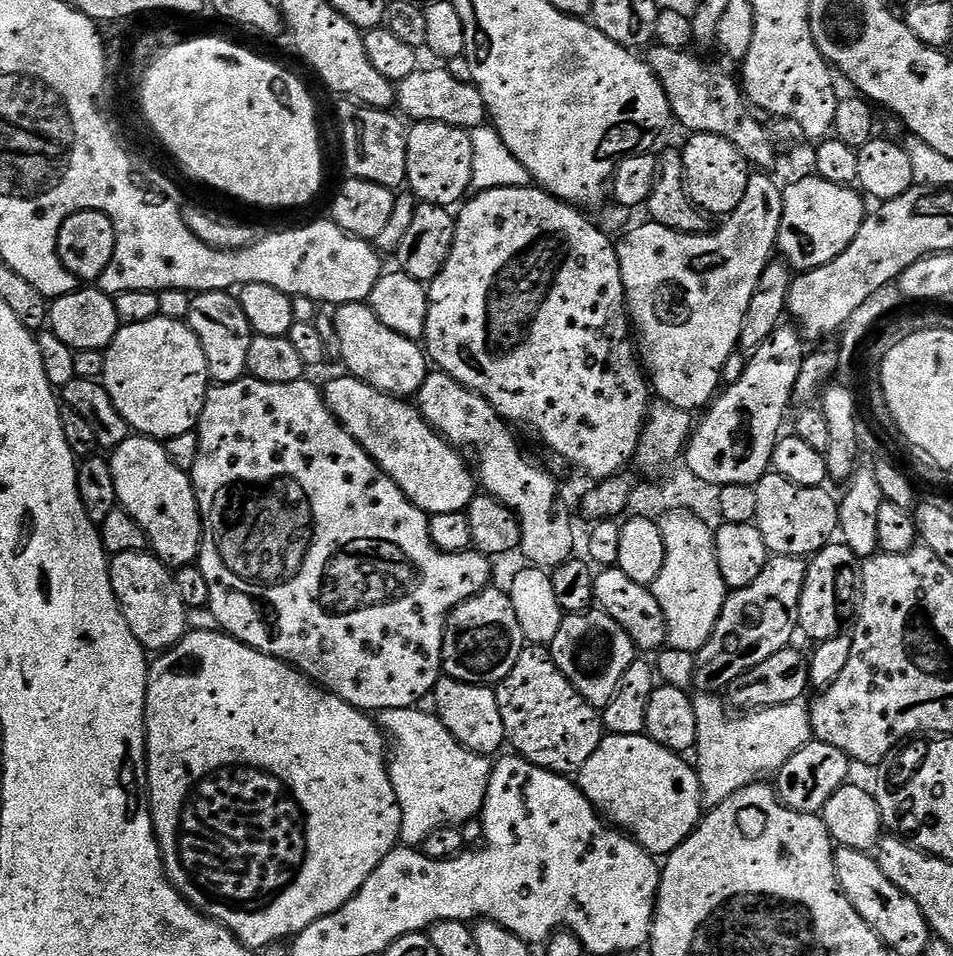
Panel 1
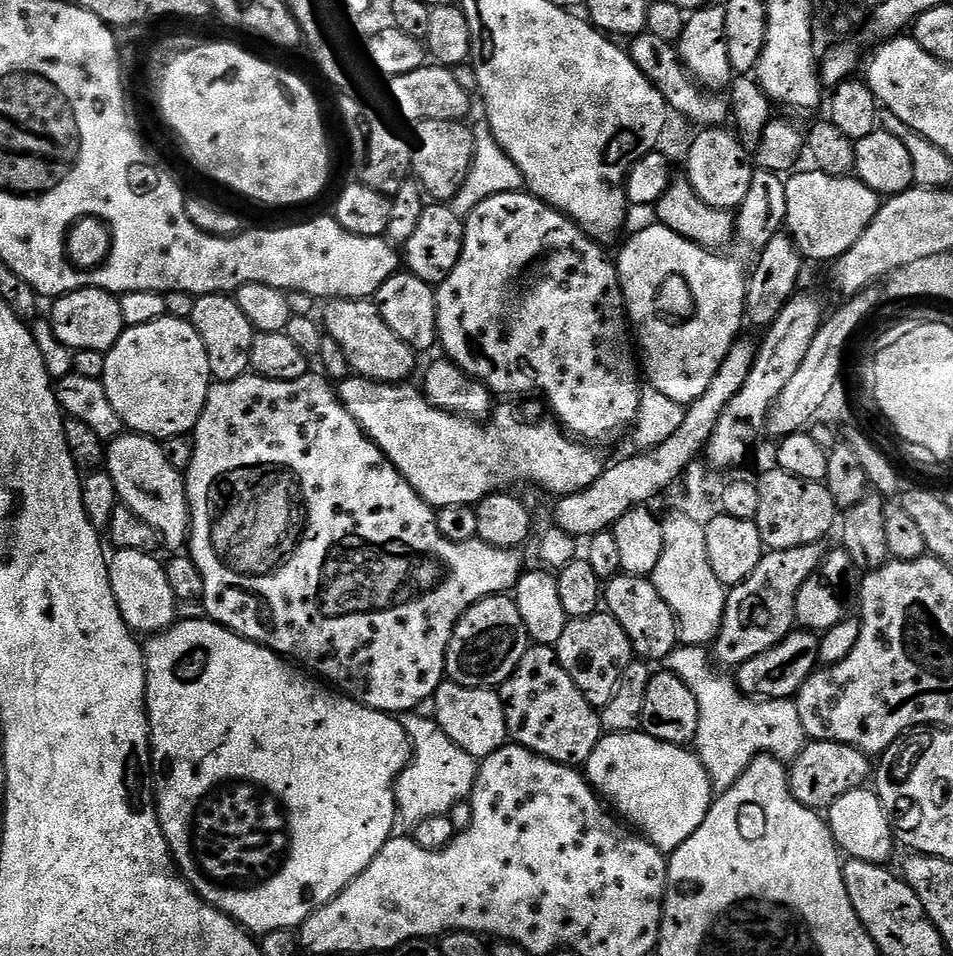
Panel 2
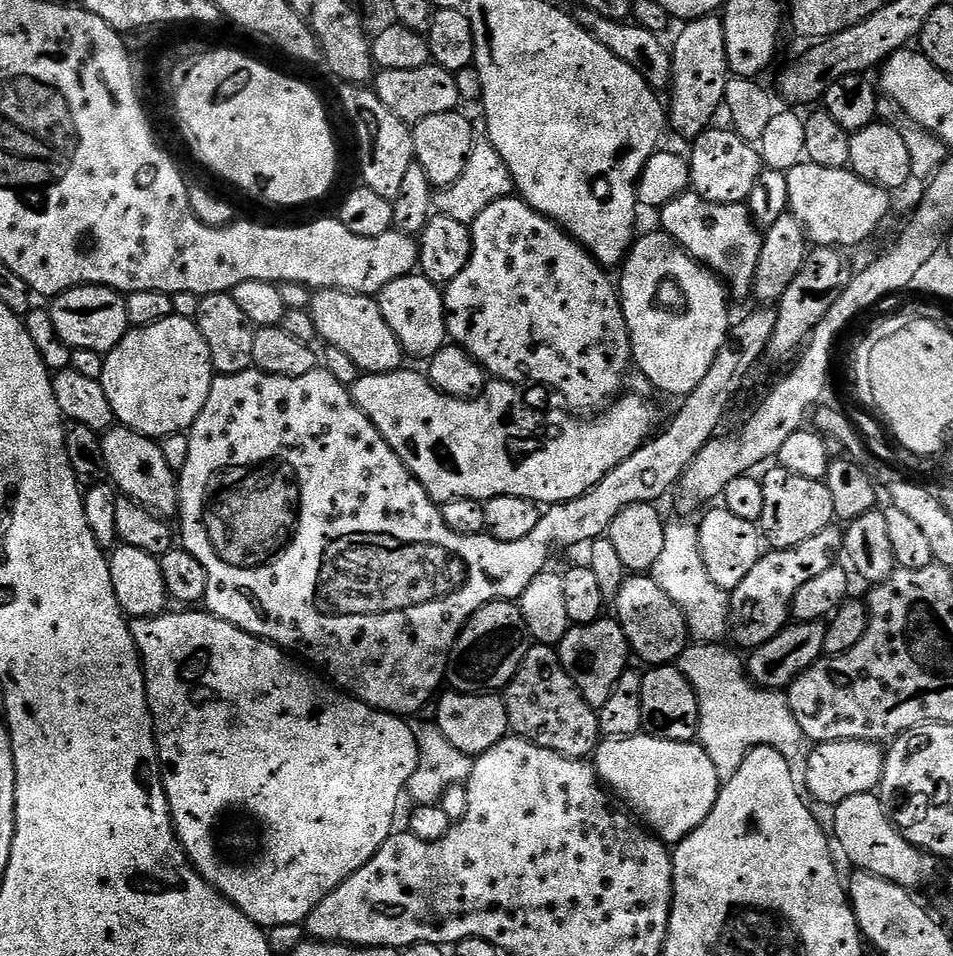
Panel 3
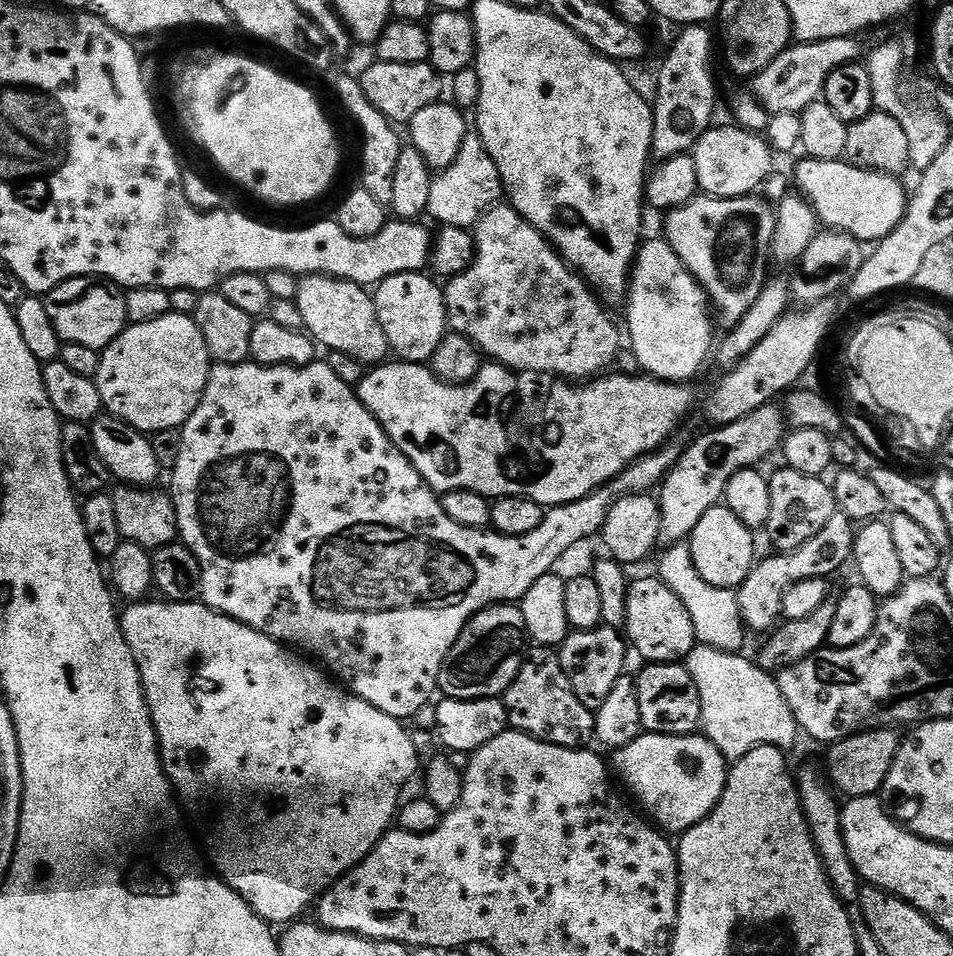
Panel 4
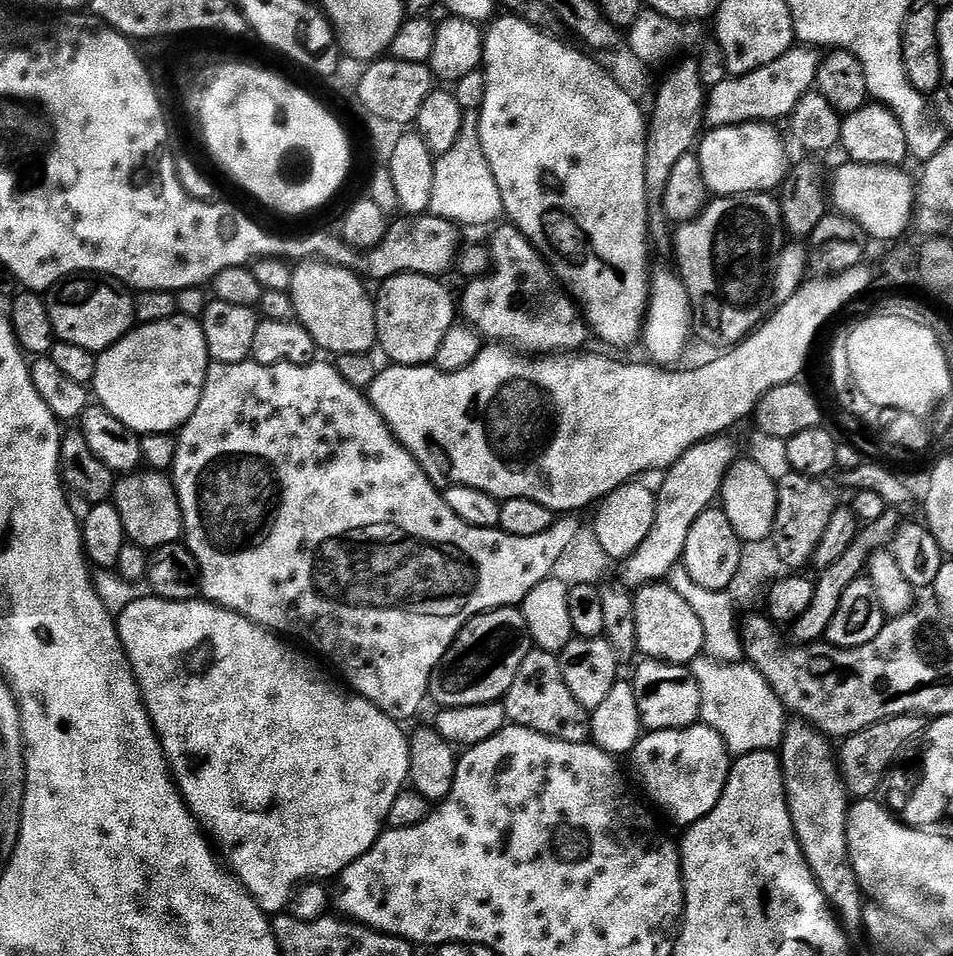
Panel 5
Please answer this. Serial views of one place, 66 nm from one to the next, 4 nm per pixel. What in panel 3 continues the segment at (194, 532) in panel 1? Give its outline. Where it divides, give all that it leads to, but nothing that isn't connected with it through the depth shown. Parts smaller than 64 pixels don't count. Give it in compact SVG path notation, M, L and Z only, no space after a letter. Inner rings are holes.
M113 426L103 433L102 454L108 467L107 479L123 495L150 509L155 516L172 518L177 515L180 503L178 476L166 466L166 458L162 458L160 445L153 437L143 436L133 428Z

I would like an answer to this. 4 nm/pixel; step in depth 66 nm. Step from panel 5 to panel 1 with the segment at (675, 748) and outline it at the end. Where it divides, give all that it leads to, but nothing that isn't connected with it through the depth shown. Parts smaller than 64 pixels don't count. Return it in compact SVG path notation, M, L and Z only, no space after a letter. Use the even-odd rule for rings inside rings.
M647 734L638 736L605 735L604 741L590 754L586 766L578 774L582 794L592 803L597 812L603 814L617 829L623 830L632 839L657 858L666 858L695 830L702 819L700 779L695 767L688 764L679 752L671 752Z

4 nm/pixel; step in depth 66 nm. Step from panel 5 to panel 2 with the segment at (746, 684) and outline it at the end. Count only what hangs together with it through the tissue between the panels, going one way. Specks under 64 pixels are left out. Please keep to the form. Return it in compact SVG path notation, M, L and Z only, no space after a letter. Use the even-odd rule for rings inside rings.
M680 644L668 655L666 668L690 686L698 702L698 734L694 751L717 793L730 790L757 756L775 756L777 760L791 762L804 748L806 737L795 699L762 700L745 696L731 675L715 672L720 670L714 667L707 647Z

